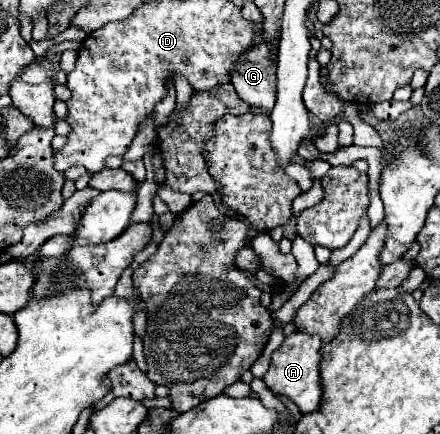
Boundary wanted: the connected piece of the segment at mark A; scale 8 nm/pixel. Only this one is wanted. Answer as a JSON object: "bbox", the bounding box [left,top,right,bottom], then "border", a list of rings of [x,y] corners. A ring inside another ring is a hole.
{"bbox":[263,332,321,414],"border":[[[293,332],[285,336],[283,344],[273,352],[269,370],[263,376],[263,382],[273,394],[287,396],[301,414],[313,412],[321,402],[321,382],[319,382],[319,360],[321,360],[321,340],[319,336],[307,336],[301,332]]]}

